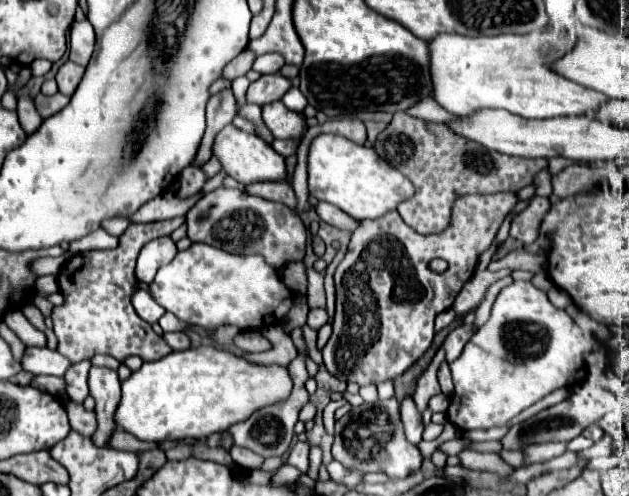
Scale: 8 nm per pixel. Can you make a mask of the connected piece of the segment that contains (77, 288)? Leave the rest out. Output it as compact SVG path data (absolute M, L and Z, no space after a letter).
M173 218L151 224L131 224L115 250L87 250L75 254L61 268L57 276L59 292L65 302L53 308L53 330L57 336L57 352L61 352L71 362L91 360L95 354L109 354L117 360L125 360L135 354L143 362L153 362L171 352L161 336L157 336L151 326L141 320L131 304L131 296L137 292L135 262L141 246L153 238L171 234L183 224L185 218Z

